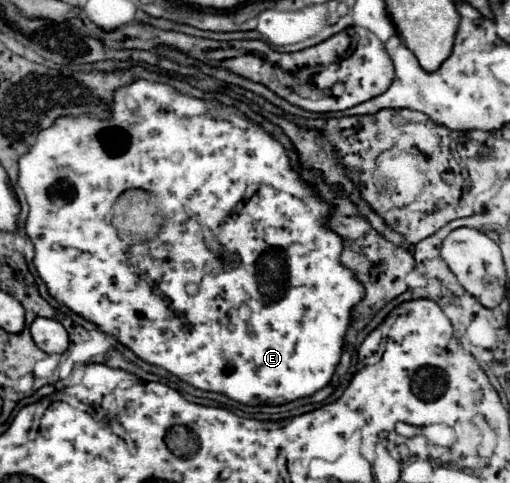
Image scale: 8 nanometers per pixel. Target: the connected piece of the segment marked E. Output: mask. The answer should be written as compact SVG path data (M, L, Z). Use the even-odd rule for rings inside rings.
M140 78L124 88L116 88L114 102L112 102L112 114L106 120L100 120L92 114L56 118L52 126L38 132L36 142L28 148L24 156L20 156L18 168L20 168L18 186L24 190L28 206L30 206L24 228L26 228L28 238L34 244L36 272L46 282L50 296L66 304L78 316L94 322L98 328L102 328L102 332L112 334L120 344L130 348L140 360L162 366L164 370L178 376L182 382L192 384L194 388L208 390L208 392L220 392L248 406L260 406L260 404L278 406L278 404L286 404L298 398L306 398L322 390L332 380L336 366L340 364L344 336L350 326L352 308L364 298L364 286L356 280L356 274L350 268L344 268L344 264L340 262L340 254L344 250L342 238L328 226L332 206L316 194L314 186L306 184L298 176L298 172L292 170L288 150L270 132L266 132L262 126L246 118L238 108L224 106L218 100L192 98L164 82L150 82L150 80ZM128 188L142 188L142 190L152 192L158 200L162 200L162 206L166 210L166 226L162 228L160 236L156 240L132 246L130 258L124 254L128 246L120 240L118 232L114 230L112 214L110 214L114 200ZM204 226L208 226L210 234L214 234L214 240L210 242L216 242L216 244L208 244ZM188 282L194 282L200 286L198 294L194 296L186 294Z

